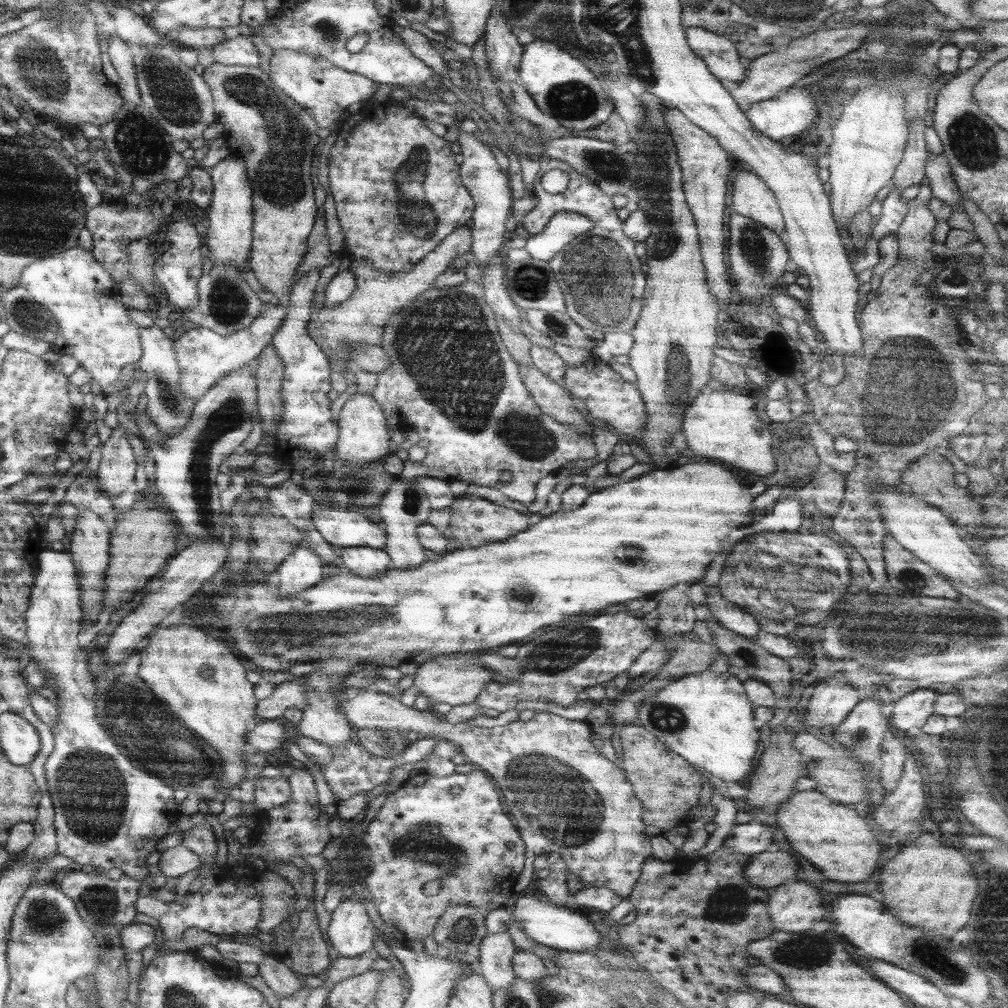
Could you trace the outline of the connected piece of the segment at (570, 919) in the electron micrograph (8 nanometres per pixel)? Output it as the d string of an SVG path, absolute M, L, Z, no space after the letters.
M520 896L514 904L514 909L510 909L511 922L515 922L525 935L535 942L548 948L567 951L567 952L587 952L588 948L592 946L599 946L601 941L600 933L594 927L592 921L587 915L583 915L582 912L574 912L574 908L566 908L566 906L555 905L549 900L536 900L536 898L526 898L526 896Z

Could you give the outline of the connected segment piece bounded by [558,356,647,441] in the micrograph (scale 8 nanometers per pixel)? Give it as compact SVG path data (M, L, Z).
M591 356L581 365L565 366L564 377L558 383L566 388L572 398L584 402L592 418L612 426L625 440L632 441L643 434L647 425L647 414L637 384L625 381L610 365Z

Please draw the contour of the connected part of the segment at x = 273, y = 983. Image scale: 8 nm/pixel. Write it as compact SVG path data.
M264 955L259 964L258 975L261 976L260 979L264 978L278 998L293 995L302 989L298 976L277 955L271 958Z

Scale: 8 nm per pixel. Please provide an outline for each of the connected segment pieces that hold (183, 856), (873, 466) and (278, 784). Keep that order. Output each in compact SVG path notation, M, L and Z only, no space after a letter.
M180 845L162 853L158 868L168 884L191 870L198 870L200 866L200 858L188 848Z
M920 184L920 189L915 198L909 201L908 212L904 216L900 228L895 232L898 237L899 257L897 263L882 276L877 293L870 294L860 307L858 315L859 327L862 336L862 351L855 358L843 360L841 369L846 372L844 380L833 387L825 387L819 382L819 376L814 380L802 383L808 402L812 404L815 419L820 426L822 435L828 434L831 438L846 436L856 442L858 449L855 451L855 464L846 476L846 494L838 514L832 518L832 530L848 540L862 554L866 560L872 576L884 584L886 568L884 568L884 546L882 538L886 536L886 528L880 526L880 512L876 510L874 498L868 492L872 482L880 482L886 486L901 485L900 474L902 469L913 460L919 459L925 452L936 451L947 458L954 467L955 472L966 472L967 464L954 454L949 447L951 438L963 434L970 420L979 417L986 402L987 394L984 392L984 383L970 379L974 373L976 361L971 360L965 353L970 342L965 340L964 334L948 333L946 325L956 323L955 309L947 306L944 301L934 297L931 283L924 286L915 285L916 278L925 270L938 271L936 262L939 256L930 251L934 239L932 230L937 219L930 211L928 203L932 200L930 185Z
M285 775L260 777L254 784L255 806L259 813L282 806L291 799L291 786Z

